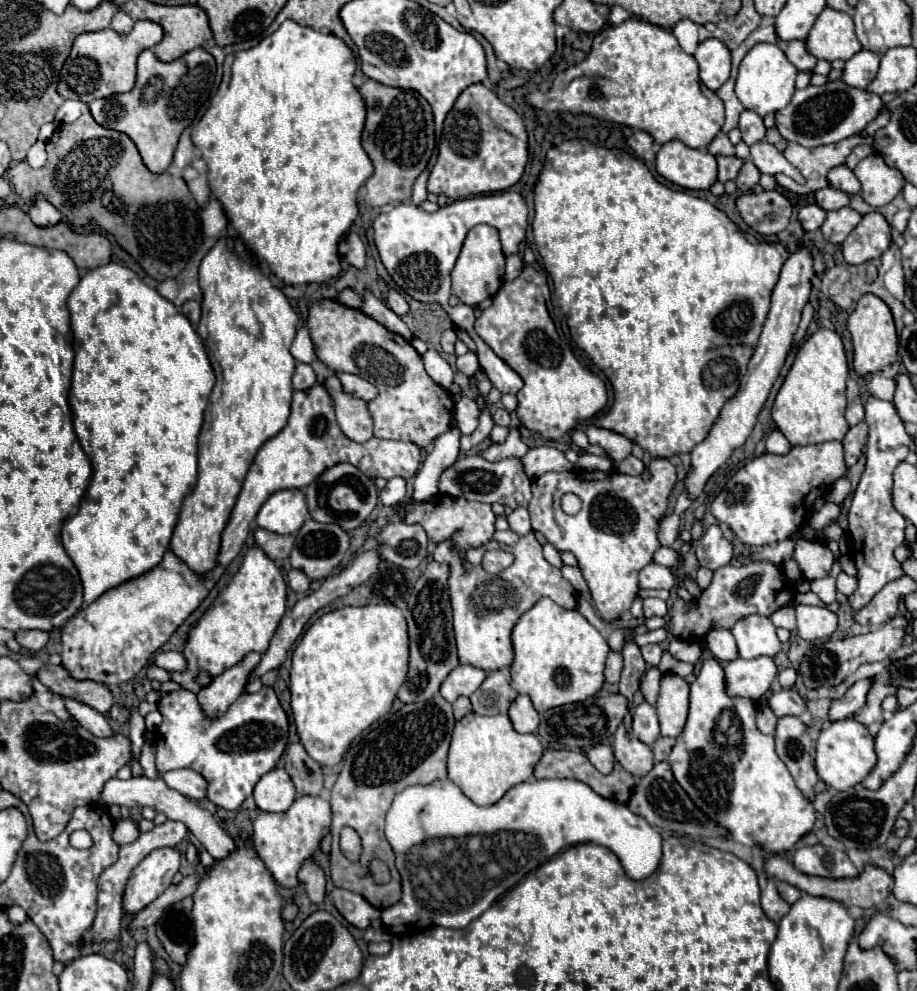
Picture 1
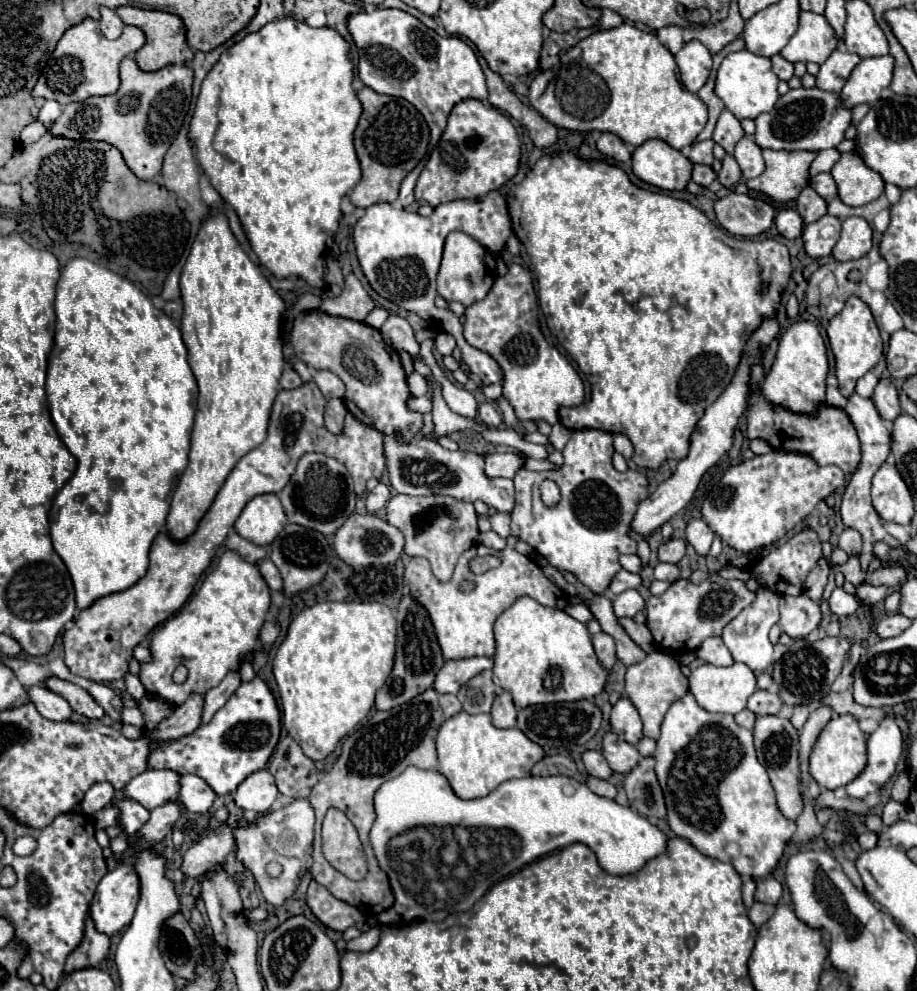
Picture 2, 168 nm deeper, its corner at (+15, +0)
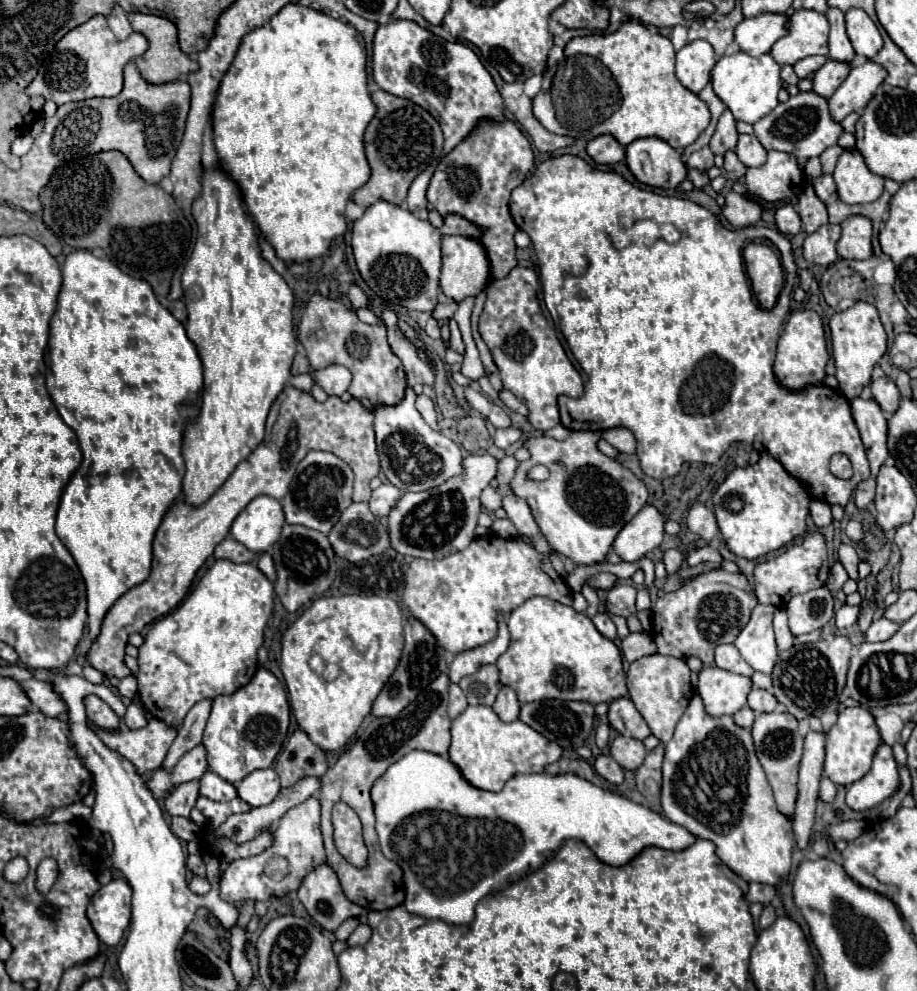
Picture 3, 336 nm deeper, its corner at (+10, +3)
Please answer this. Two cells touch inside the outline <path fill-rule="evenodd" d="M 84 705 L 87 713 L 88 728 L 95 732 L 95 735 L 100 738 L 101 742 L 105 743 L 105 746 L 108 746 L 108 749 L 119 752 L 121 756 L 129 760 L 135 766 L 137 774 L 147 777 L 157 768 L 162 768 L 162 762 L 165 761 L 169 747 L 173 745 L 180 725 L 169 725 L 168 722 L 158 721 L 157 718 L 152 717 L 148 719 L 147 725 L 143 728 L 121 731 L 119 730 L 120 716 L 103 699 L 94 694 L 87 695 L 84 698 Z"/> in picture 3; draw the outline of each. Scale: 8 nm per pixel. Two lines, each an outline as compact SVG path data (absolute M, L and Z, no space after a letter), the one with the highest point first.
M91 694L84 698L85 710L88 721L94 722L105 730L118 730L120 728L120 716L111 709L111 706L103 699Z
M152 717L148 719L147 725L137 730L105 730L105 728L101 728L91 721L88 721L88 728L95 732L95 735L100 738L101 742L108 746L108 749L119 752L121 756L129 760L135 766L137 774L147 777L157 768L162 768L162 762L165 761L169 747L173 745L180 725L169 725L168 722L158 721L157 718Z

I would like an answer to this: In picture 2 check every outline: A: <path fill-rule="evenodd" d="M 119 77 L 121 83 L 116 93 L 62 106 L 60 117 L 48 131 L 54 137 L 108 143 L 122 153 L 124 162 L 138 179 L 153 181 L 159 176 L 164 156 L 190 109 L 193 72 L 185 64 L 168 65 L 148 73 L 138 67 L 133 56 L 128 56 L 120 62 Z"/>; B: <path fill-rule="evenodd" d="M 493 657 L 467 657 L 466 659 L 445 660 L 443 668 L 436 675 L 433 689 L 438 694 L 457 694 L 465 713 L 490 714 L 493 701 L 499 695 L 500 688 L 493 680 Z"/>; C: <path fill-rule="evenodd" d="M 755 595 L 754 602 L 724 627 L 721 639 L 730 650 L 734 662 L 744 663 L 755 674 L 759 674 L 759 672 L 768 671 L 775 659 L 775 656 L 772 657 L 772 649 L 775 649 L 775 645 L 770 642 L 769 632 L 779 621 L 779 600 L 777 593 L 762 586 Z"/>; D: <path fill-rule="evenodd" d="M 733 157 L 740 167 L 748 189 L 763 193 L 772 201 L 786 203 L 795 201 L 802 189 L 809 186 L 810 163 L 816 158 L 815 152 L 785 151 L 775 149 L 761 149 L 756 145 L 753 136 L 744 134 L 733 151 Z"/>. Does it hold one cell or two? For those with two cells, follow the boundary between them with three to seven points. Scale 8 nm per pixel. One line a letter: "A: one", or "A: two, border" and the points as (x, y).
A: one
B: two, border (490, 670), (485, 669), (478, 672), (458, 691), (458, 694)
C: one
D: two, border (763, 150), (763, 169), (756, 176), (744, 180)

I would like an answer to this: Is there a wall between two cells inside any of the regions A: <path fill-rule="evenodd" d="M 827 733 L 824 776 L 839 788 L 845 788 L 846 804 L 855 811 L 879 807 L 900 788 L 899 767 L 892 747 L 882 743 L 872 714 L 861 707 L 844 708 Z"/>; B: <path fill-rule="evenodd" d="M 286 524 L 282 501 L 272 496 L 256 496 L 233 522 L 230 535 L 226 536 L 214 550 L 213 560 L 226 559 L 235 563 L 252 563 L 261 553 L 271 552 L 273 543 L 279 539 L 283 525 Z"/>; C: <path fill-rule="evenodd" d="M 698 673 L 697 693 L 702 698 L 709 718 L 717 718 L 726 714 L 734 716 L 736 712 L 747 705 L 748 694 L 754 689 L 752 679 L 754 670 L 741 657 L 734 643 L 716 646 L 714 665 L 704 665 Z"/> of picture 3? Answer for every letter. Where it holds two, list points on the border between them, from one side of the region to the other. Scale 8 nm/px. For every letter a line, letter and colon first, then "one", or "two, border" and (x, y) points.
A: two, border (882, 743), (874, 751), (870, 768), (860, 778), (845, 788)
B: two, border (229, 535), (246, 545), (256, 556)
C: two, border (714, 665), (733, 672), (751, 677)

